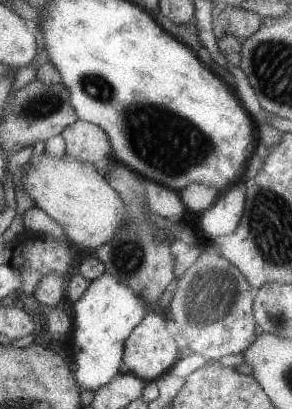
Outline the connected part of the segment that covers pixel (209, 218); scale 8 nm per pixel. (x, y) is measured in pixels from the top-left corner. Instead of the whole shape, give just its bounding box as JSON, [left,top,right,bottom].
[200,181,244,242]

